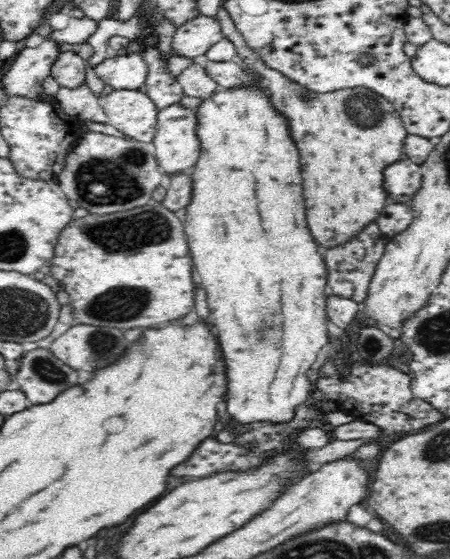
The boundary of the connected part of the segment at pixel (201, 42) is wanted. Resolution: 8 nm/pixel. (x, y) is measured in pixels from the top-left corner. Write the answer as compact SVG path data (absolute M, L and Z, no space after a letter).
M216 16L195 17L178 26L173 40L173 53L197 59L197 56L203 56L221 38L224 38L224 33Z

